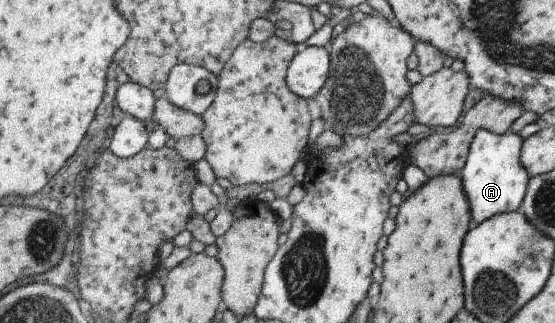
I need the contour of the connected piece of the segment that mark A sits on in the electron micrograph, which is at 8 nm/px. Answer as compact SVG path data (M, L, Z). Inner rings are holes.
M479 129L473 135L464 165L462 169L459 169L458 176L461 181L462 193L468 204L470 216L469 227L481 224L495 215L519 210L529 179L524 168L521 167L518 161L521 145L522 140L517 136L517 133L512 133L510 130L505 134L493 134Z

